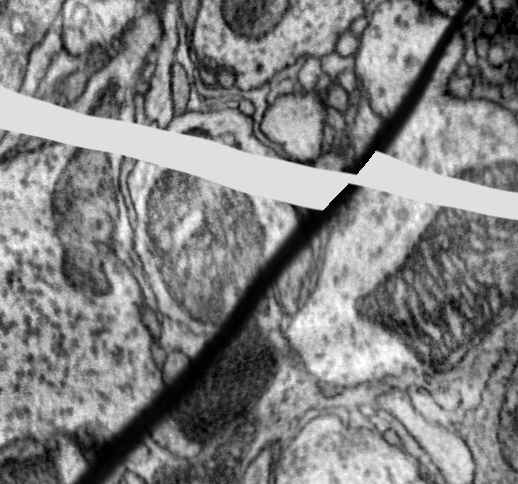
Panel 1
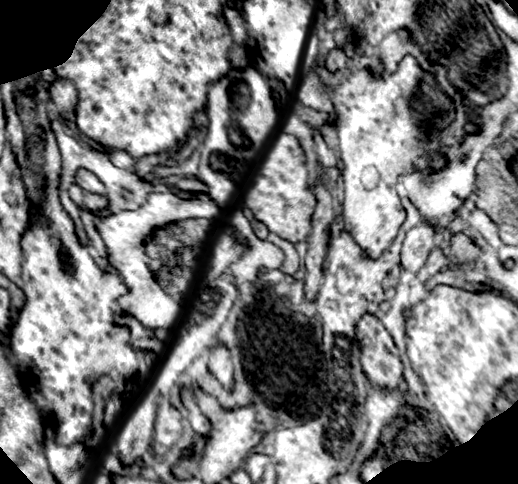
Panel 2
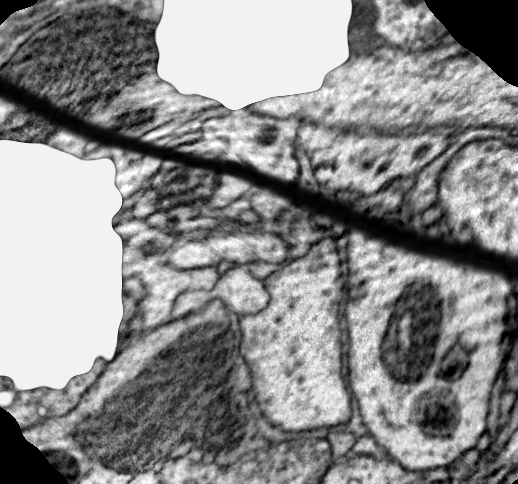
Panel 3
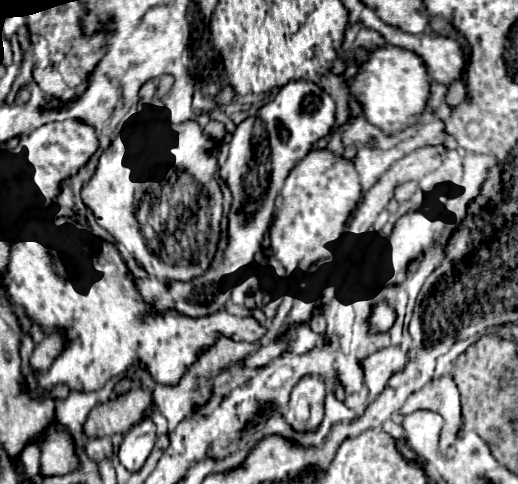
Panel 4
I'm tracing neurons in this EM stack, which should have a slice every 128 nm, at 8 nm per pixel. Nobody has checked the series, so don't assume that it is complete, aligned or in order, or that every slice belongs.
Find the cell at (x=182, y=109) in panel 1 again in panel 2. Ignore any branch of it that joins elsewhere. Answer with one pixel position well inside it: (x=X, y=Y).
(x=87, y=180)

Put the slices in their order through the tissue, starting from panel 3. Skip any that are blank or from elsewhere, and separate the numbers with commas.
3, 4, 2, 1

